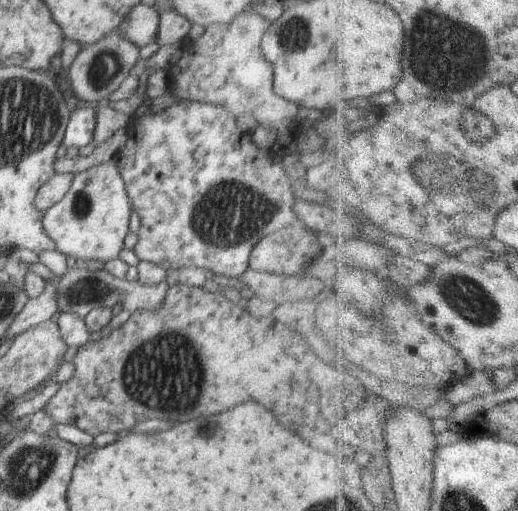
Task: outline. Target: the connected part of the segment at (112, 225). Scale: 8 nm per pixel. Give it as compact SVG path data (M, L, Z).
M114 160L93 167L82 166L64 198L44 211L43 229L54 241L55 250L74 258L78 264L86 264L87 260L105 263L118 258L124 248L132 209Z

